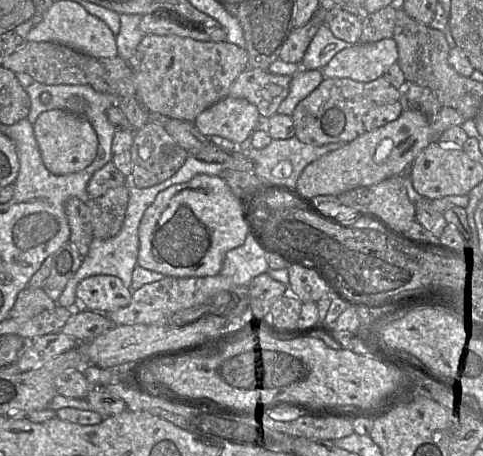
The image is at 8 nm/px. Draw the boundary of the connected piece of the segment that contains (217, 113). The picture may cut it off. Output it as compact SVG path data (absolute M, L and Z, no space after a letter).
M226 96L194 120L195 126L206 137L220 136L242 143L259 127L257 107L245 99Z

